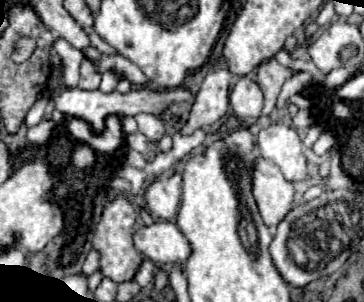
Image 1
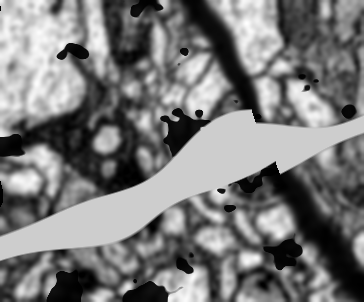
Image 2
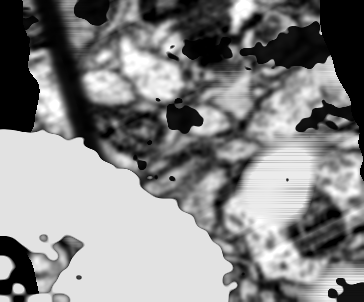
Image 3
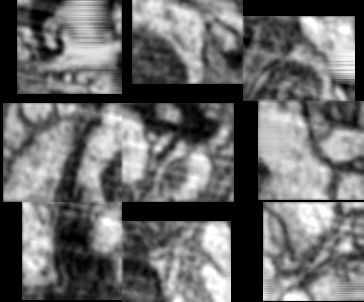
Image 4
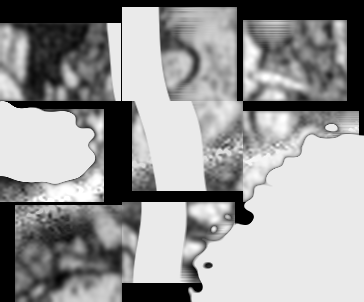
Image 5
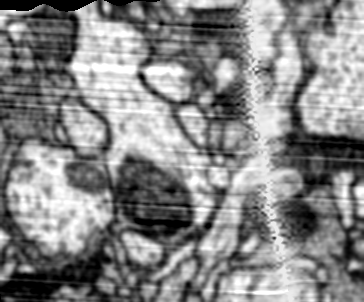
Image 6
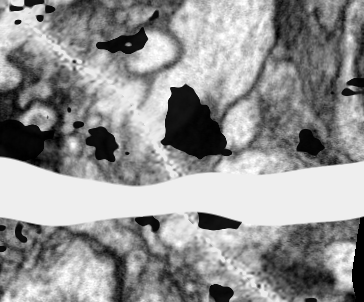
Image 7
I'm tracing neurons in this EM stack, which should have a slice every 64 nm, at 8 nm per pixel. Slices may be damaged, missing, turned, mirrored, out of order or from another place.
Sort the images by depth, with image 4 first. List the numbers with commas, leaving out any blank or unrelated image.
4, 1, 3, 7, 2, 5, 6

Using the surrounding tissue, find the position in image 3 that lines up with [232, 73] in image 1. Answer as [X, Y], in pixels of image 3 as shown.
[235, 139]

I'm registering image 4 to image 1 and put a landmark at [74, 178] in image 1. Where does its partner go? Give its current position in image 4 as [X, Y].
[82, 288]

